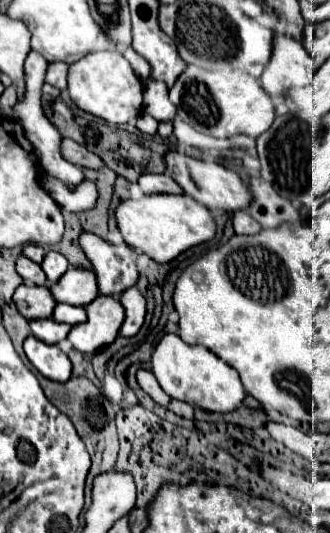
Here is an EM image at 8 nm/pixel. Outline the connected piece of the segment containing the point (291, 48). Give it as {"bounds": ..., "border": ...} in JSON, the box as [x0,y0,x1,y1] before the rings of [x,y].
{"bounds":[260,33,312,97],"border":[[[276,33],[272,57],[260,77],[262,87],[272,97],[282,97],[290,87],[306,87],[312,79],[312,59],[302,43],[290,35]]]}

